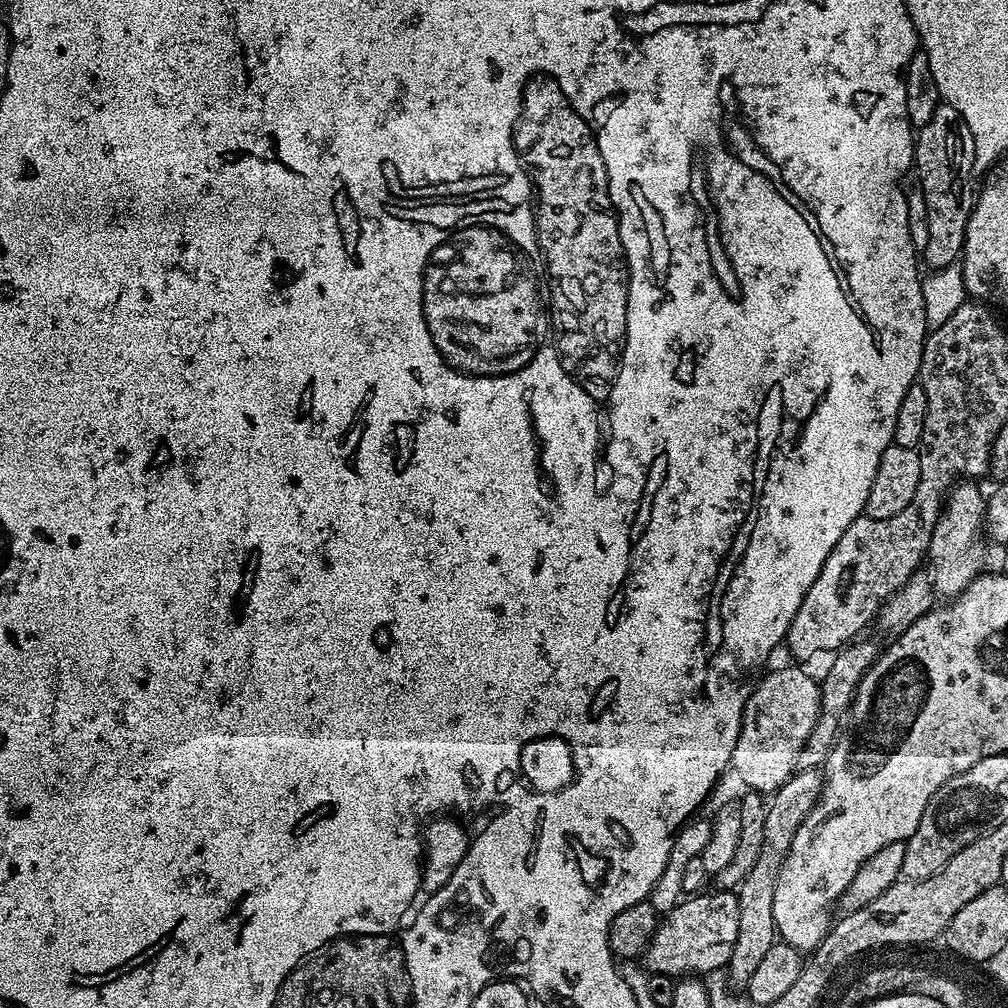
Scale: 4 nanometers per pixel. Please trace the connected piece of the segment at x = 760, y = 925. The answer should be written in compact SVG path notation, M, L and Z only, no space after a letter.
M800 768L793 772L792 777L778 791L771 793L767 801L766 830L762 837L762 850L758 850L758 862L754 862L750 874L746 874L740 887L735 889L738 898L738 939L734 942L734 954L730 954L726 969L728 979L733 985L748 985L755 968L762 963L763 956L770 951L772 944L777 943L778 933L774 922L774 886L778 886L778 874L782 870L782 862L786 862L786 854L790 854L790 842L794 842L794 834L798 834L798 826L802 826L806 814L814 810L823 789L824 773L820 768Z

